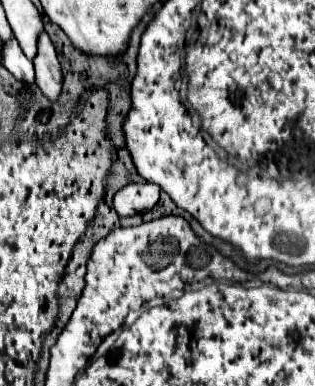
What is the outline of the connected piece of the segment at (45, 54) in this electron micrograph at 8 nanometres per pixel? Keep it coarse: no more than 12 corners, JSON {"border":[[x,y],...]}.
{"border":[[47,33],[39,37],[33,59],[37,85],[49,101],[57,101],[63,73]]}

